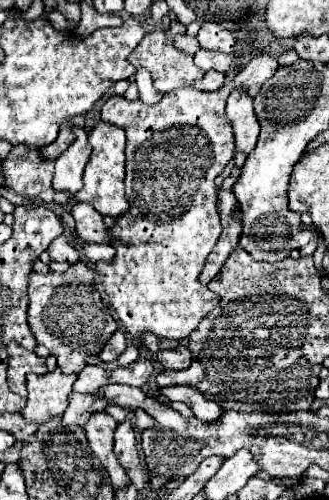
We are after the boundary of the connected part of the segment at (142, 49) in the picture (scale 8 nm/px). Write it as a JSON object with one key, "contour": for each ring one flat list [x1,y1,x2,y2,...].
{"contour":[[163,29,147,33,127,59,135,67,145,67,153,77,153,87,163,95,183,85,193,85,205,75,193,63,193,55,177,51,173,41,167,41]]}

